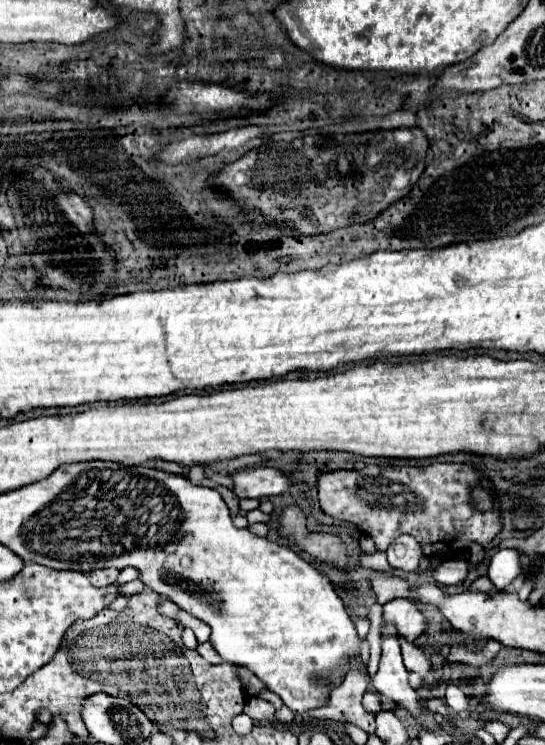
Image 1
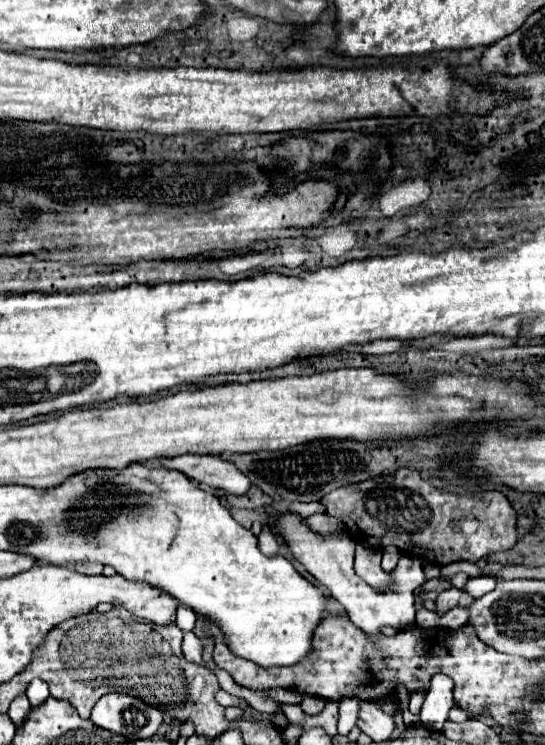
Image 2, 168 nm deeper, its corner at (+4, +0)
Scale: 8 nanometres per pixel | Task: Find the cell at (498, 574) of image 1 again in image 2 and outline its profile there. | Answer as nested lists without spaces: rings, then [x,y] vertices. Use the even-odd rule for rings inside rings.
[[[478,576],[478,578],[470,578],[466,584],[464,584],[464,592],[476,600],[476,596],[484,596],[488,592],[492,592],[496,588],[496,578],[494,576]]]

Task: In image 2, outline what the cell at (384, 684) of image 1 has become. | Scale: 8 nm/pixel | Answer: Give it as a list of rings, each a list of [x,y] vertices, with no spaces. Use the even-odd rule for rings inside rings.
[[[286,510],[282,516],[272,518],[272,526],[276,528],[276,532],[284,538],[284,544],[288,546],[290,554],[322,584],[330,590],[330,594],[346,608],[346,614],[350,616],[350,620],[364,630],[366,634],[380,634],[380,630],[384,626],[392,626],[396,630],[414,624],[414,588],[422,586],[424,580],[424,572],[422,572],[422,564],[418,558],[412,556],[402,556],[398,566],[390,572],[392,576],[392,588],[384,588],[384,592],[376,592],[376,588],[368,586],[364,580],[360,580],[360,576],[356,576],[352,562],[354,562],[354,540],[342,532],[342,534],[318,534],[314,532],[306,520],[296,514]]]

